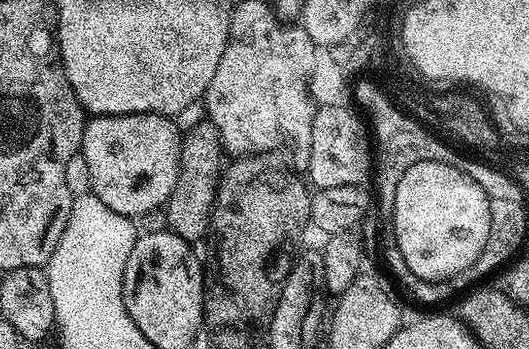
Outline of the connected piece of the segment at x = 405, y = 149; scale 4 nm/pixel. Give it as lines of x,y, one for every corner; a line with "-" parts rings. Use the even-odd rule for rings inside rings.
359,80
353,88
354,97
358,100
357,108
368,118
368,125
372,130
372,189
376,194
376,213
378,209
376,237
381,242
386,238
386,233
394,233
396,187
404,171
418,163
418,157
430,157
426,141
430,141
431,130
409,112
399,108
375,82

